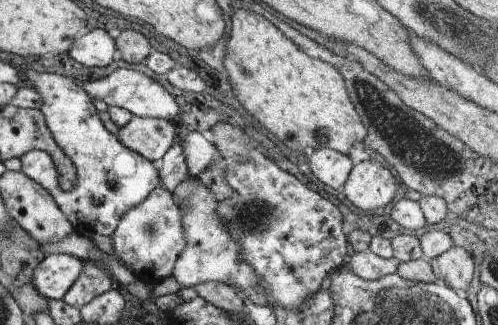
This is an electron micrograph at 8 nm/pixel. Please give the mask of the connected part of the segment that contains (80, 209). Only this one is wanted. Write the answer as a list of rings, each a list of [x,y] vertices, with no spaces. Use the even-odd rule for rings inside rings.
[[[31,69],[24,74],[24,80],[41,96],[43,105],[40,112],[44,115],[55,145],[72,163],[76,180],[73,188],[62,190],[54,159],[38,149],[20,157],[21,171],[51,194],[58,208],[73,224],[75,232],[113,235],[123,216],[143,203],[160,186],[160,176],[157,176],[153,162],[126,148],[107,132],[91,98],[80,88],[81,82],[52,73],[40,74]]]

